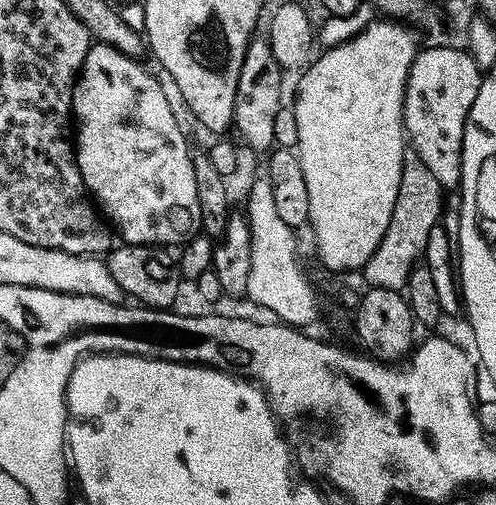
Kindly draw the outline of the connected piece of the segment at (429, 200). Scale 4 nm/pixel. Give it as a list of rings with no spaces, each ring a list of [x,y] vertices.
[[[414,149],[404,150],[401,185],[397,189],[397,201],[393,205],[389,229],[385,229],[385,237],[381,237],[381,245],[377,245],[373,257],[369,257],[369,261],[361,268],[361,275],[368,279],[371,287],[384,287],[397,292],[406,288],[411,270],[424,258],[429,233],[440,226],[444,198],[445,189],[437,177],[429,173],[429,165],[421,161]]]

